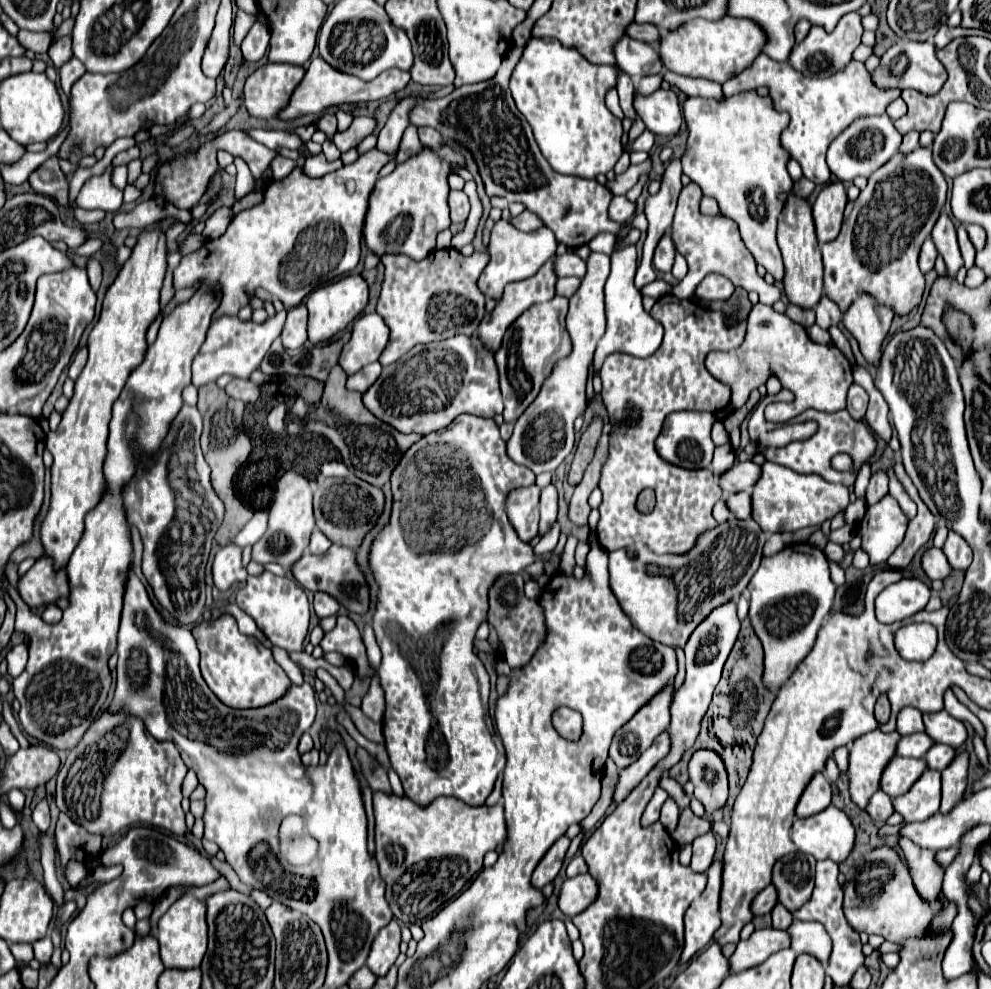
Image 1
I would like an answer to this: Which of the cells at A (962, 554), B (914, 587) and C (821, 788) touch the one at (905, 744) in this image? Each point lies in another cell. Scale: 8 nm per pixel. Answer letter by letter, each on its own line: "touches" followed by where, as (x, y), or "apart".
A: apart
B: apart
C: apart

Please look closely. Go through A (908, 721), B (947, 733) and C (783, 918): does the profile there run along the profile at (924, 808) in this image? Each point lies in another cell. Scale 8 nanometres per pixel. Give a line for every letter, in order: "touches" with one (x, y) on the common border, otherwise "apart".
A: apart
B: apart
C: apart

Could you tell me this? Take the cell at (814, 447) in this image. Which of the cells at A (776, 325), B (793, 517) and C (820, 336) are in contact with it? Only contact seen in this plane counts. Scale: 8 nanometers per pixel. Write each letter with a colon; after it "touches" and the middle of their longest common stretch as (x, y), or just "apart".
A: touches (815, 408)
B: touches (809, 473)
C: apart

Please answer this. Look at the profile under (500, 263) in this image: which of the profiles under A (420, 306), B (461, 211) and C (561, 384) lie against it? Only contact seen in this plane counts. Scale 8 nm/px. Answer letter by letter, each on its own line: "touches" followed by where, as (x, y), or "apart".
A: touches (480, 274)
B: apart
C: apart

